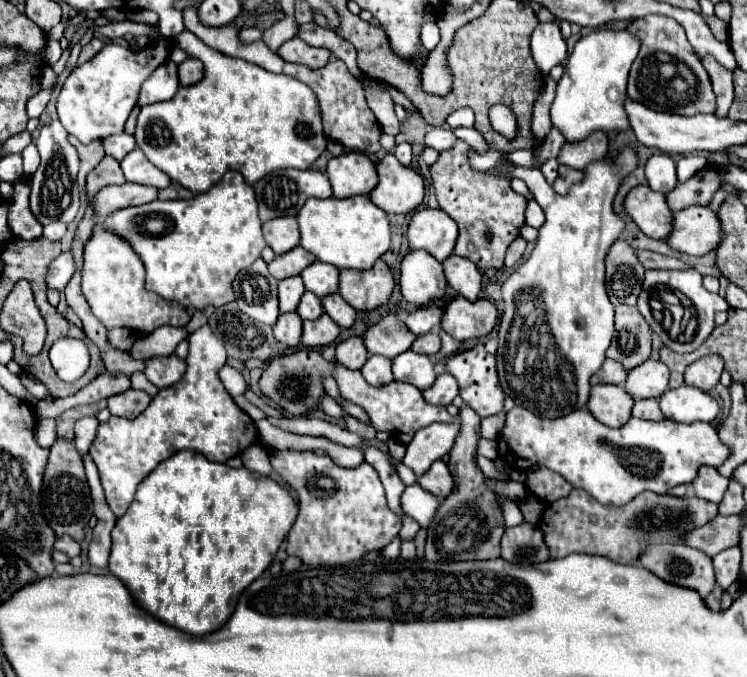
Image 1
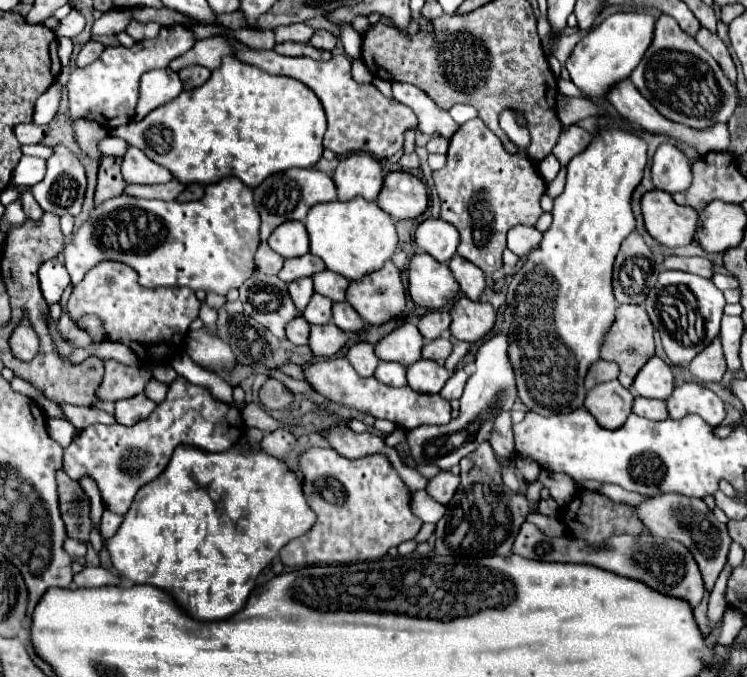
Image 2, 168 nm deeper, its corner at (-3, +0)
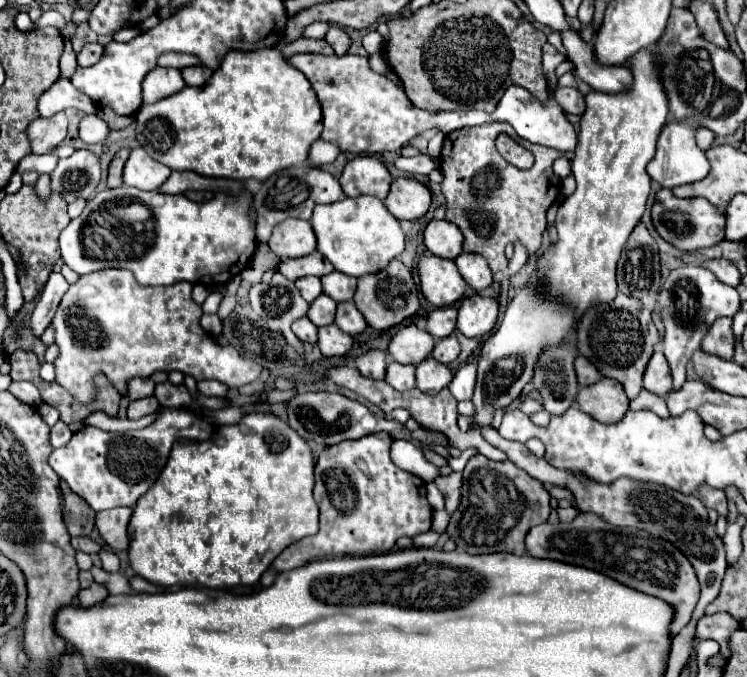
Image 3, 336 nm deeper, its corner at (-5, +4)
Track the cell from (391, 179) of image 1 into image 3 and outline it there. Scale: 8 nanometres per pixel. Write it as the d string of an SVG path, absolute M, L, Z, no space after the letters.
M396 178L384 200L388 212L398 220L422 218L432 202L430 190L414 178Z

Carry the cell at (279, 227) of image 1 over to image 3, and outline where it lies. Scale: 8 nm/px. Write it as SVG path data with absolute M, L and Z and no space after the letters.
M288 218L274 228L268 246L280 260L306 256L316 250L316 236L310 222Z

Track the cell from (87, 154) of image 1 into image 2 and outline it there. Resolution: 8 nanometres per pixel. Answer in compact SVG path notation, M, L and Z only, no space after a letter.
M76 120L74 122L74 130L76 130L76 140L80 144L80 148L94 160L98 160L102 154L96 148L96 142L100 138L104 138L108 132L104 128L100 128L96 122L86 122L86 120Z

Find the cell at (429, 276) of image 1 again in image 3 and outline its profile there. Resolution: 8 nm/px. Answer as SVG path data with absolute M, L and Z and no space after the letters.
M420 256L418 278L424 298L438 308L454 306L466 290L466 282L456 264L438 256Z

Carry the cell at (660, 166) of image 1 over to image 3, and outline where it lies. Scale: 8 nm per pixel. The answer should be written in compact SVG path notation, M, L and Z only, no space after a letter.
M680 120L680 122L668 122L662 128L662 134L658 138L658 146L656 146L656 156L650 160L648 164L648 174L652 180L656 180L662 188L676 188L682 184L690 184L696 180L702 180L708 172L708 160L704 158L704 152L698 148L696 140L694 140L694 130L698 126L694 122L688 120Z

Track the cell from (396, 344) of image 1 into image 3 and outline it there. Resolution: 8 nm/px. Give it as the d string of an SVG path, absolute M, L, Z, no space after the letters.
M408 324L400 328L398 334L394 334L388 346L388 354L398 364L416 366L430 356L432 346L434 346L434 338L426 330L420 330L414 324Z

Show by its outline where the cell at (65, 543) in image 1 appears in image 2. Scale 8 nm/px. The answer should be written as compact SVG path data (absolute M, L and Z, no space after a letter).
M66 538L66 542L64 542L64 550L66 550L72 558L86 556L86 544L84 544L84 542L78 542L78 540L74 540L74 538Z

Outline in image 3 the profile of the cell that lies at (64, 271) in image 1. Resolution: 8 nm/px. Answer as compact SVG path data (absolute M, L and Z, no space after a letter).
M52 272L40 294L40 300L32 312L32 318L30 318L30 328L32 328L34 336L42 336L46 326L52 322L54 312L66 290L68 290L68 282L64 280L64 276L60 272Z

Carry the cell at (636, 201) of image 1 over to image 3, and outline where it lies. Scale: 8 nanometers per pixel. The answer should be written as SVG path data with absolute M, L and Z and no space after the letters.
M662 188L652 206L652 222L656 232L678 250L708 248L724 240L724 216L706 198L676 198L670 190Z

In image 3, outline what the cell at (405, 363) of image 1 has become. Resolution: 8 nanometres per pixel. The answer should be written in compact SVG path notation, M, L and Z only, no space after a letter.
M426 358L416 366L416 386L422 392L436 394L446 388L452 380L452 372L448 366L436 362L434 358Z

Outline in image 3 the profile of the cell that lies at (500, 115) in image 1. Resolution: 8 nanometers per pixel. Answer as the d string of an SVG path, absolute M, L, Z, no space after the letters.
M490 122L490 124L482 124L482 126L468 126L468 128L454 130L446 136L444 146L442 146L442 156L440 156L440 170L444 174L444 180L440 186L442 186L442 194L446 198L446 220L454 222L460 228L460 232L464 234L464 252L474 252L474 254L484 256L488 266L492 268L492 272L508 266L506 256L504 256L506 244L514 244L516 240L520 240L528 248L530 254L540 250L542 234L548 224L546 210L560 194L560 178L554 176L552 162L562 154L548 146L518 140L522 146L532 150L532 154L536 158L534 166L530 170L520 170L520 168L508 164L496 150L494 140L500 132L506 132L508 136L518 140L514 134L514 128L508 122Z

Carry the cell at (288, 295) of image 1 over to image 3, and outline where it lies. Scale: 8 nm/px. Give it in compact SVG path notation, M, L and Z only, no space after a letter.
M304 276L296 280L296 288L300 290L302 298L306 302L314 302L320 294L322 294L322 286L320 286L320 278L316 276Z

